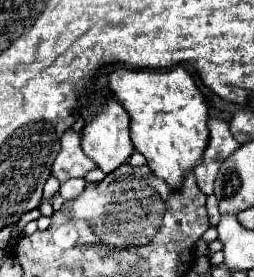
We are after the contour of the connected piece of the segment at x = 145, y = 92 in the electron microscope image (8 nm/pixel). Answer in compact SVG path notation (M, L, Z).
M181 66L173 72L135 72L131 68L117 68L109 74L109 84L131 118L131 140L135 144L135 150L139 150L147 158L147 166L157 178L165 180L173 190L179 192L183 188L183 178L201 162L203 150L209 142L209 108L193 78Z

